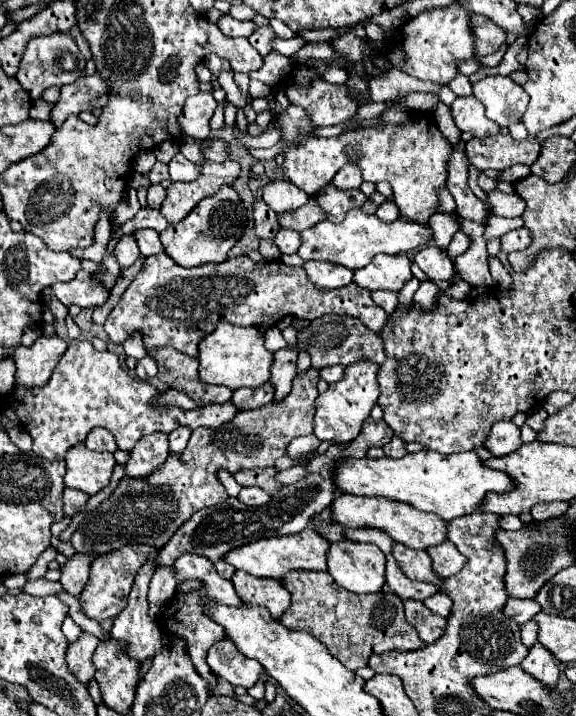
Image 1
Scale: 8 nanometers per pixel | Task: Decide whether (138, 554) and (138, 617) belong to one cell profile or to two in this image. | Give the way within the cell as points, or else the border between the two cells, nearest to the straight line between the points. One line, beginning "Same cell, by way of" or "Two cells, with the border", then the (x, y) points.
Two cells, with the border (113, 619), (127, 606), (136, 574), (151, 559)

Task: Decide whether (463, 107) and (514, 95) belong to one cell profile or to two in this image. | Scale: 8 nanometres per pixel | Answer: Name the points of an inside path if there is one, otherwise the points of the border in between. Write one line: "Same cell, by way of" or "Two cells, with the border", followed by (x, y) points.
Two cells, with the border (473, 95), (482, 104), (484, 104), (486, 116), (490, 118), (490, 120), (493, 120), (500, 127)

